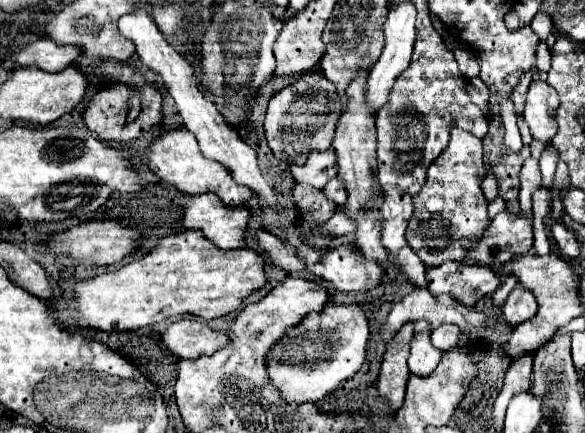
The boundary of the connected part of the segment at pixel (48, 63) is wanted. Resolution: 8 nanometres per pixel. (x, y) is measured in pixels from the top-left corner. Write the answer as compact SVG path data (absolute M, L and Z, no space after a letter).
M42 38L30 46L26 46L18 54L20 66L38 66L46 72L60 72L68 68L80 56L80 48L74 46L60 46L54 40Z

